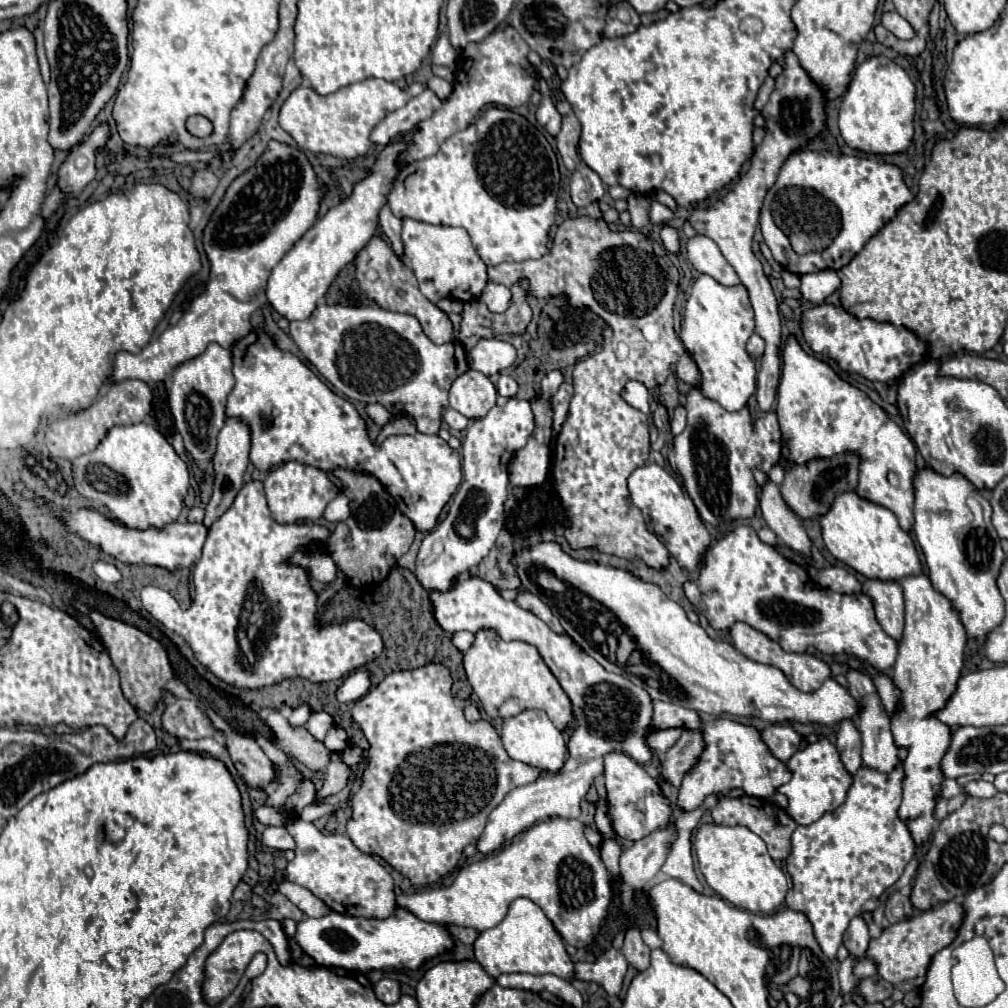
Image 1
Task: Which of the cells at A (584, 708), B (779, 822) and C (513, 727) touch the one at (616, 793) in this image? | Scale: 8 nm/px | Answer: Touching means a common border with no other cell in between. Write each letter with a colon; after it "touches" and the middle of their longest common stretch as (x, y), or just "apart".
A: touches (619, 751)
B: apart
C: apart

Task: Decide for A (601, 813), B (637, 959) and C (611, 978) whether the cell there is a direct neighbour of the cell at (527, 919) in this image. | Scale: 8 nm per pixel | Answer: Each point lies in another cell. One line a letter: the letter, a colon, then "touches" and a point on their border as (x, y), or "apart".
A: apart
B: apart
C: touches (572, 971)

